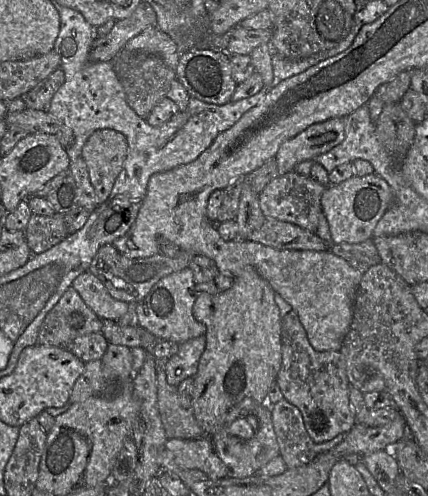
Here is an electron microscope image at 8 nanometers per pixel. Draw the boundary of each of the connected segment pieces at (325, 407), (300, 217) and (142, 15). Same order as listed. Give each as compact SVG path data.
M293 309L281 321L282 362L276 383L284 398L300 410L314 443L332 440L341 433L347 434L358 422L349 400L350 383L343 355L339 351L316 351Z
M294 170L271 180L259 193L259 205L265 218L290 222L315 232L322 212L321 196L325 189L326 185Z
M141 1L129 17L117 20L106 36L95 39L89 54L90 60L112 61L130 39L146 28L156 26L156 23L154 9L146 1Z

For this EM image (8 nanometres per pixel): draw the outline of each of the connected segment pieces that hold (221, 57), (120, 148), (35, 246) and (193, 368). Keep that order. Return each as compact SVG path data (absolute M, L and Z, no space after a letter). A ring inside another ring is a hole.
M196 48L182 52L176 70L176 77L190 97L203 102L223 105L231 101L237 83L231 74L230 55L211 48Z
M114 129L93 132L82 148L98 205L109 197L127 156L126 137Z
M58 213L52 216L32 214L25 230L26 242L32 255L48 251L69 235L64 214Z
M206 335L180 344L178 352L167 360L165 371L176 372L184 380L194 377L198 371L200 358L205 350L205 346Z

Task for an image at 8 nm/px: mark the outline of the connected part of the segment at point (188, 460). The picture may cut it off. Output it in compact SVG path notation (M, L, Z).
M211 437L168 439L165 447L185 470L200 470L211 480L227 477L227 467L217 455Z

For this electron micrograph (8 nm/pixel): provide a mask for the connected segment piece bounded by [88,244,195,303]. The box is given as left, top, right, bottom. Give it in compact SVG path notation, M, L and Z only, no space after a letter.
M112 244L99 248L88 269L96 276L107 289L108 293L116 300L126 303L138 303L143 300L151 288L165 276L189 267L195 255L181 250L174 258L157 253L148 258L130 259L123 256Z

